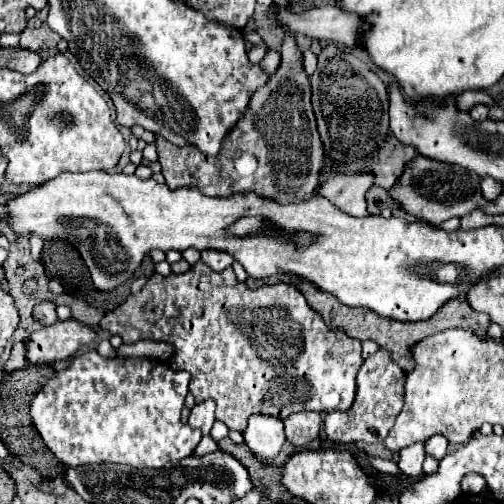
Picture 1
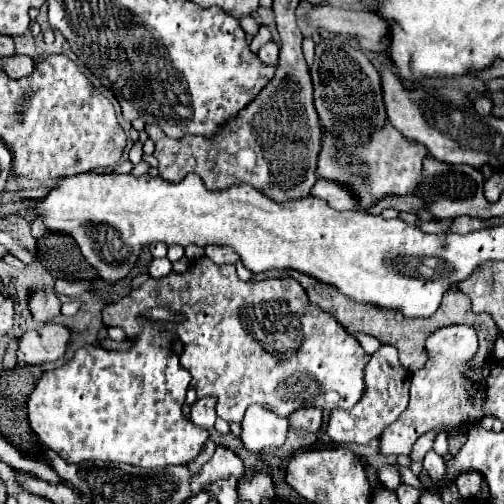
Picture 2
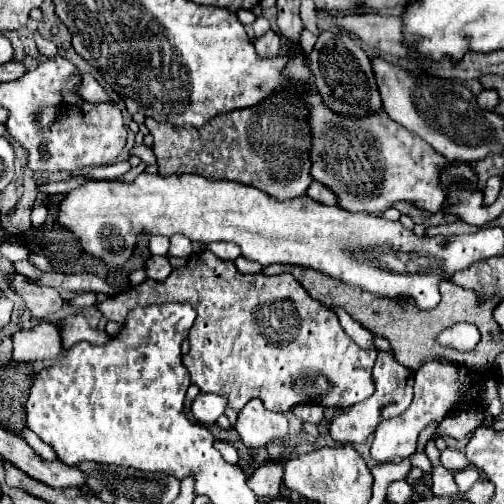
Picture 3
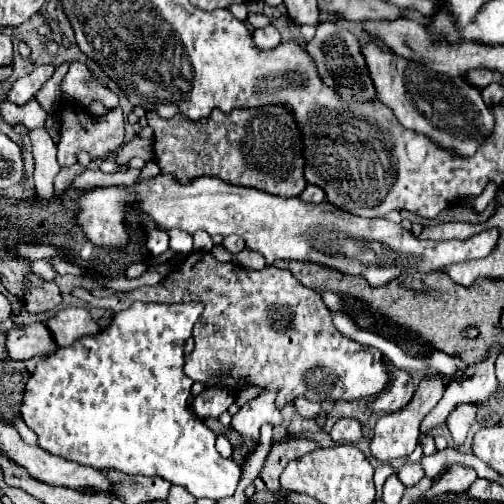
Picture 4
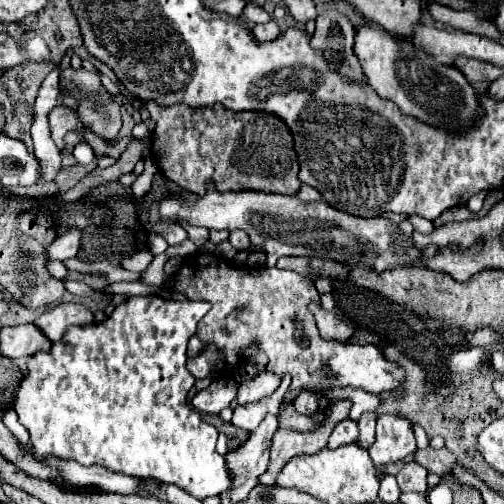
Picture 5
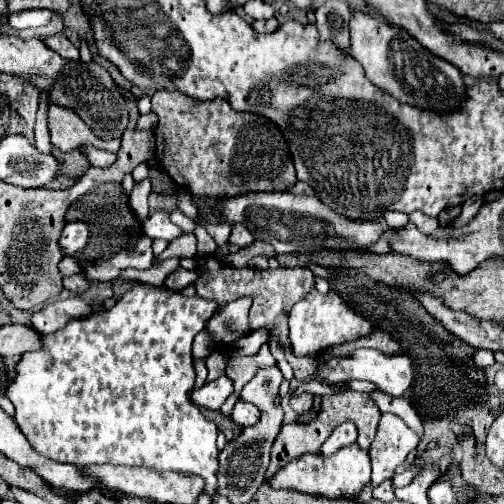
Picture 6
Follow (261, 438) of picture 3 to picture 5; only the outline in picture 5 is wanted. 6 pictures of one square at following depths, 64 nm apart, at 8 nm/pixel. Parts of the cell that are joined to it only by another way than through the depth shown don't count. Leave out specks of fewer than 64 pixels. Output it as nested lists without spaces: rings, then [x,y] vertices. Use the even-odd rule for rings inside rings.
[[[285,375],[282,379],[280,388],[270,398],[266,398],[262,402],[256,402],[256,404],[238,404],[234,408],[232,424],[238,426],[238,428],[242,428],[242,430],[246,430],[246,432],[252,432],[252,430],[258,428],[258,424],[264,420],[264,416],[268,412],[278,414],[278,406],[284,400],[284,394],[286,394],[286,390],[288,390],[288,386],[291,383],[289,375]]]

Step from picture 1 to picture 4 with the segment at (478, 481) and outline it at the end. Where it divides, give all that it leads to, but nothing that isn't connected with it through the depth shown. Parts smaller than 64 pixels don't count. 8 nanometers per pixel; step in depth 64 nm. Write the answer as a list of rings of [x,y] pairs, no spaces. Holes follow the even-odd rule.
[[[452,464],[426,492],[426,498],[430,500],[447,492],[463,492],[472,486],[472,482],[476,478],[478,476],[476,476],[476,472],[470,466]]]

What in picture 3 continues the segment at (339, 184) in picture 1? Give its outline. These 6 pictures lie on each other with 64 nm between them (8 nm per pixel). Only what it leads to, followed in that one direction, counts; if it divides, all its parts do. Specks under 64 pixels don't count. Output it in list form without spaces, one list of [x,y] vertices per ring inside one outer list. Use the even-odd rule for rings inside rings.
[[[312,182],[310,186],[308,186],[308,198],[312,198],[312,200],[318,200],[318,202],[322,202],[322,204],[330,204],[330,206],[334,206],[334,204],[338,204],[336,202],[336,196],[324,186],[324,184],[320,184],[320,182]]]

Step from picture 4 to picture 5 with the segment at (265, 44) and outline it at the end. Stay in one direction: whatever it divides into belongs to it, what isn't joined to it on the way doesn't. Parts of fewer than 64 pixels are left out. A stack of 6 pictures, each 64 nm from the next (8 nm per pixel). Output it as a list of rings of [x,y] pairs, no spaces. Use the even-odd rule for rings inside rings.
[[[270,20],[266,24],[256,24],[252,32],[256,34],[258,40],[274,40],[274,38],[280,36],[280,28],[278,28],[278,24],[274,20]]]

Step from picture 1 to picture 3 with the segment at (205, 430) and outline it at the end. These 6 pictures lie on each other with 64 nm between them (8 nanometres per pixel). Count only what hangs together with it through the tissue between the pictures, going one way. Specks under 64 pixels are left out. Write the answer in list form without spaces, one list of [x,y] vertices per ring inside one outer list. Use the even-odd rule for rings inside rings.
[[[200,392],[196,396],[196,400],[192,402],[192,414],[202,424],[214,424],[218,420],[218,416],[224,414],[224,404],[228,404],[228,400],[224,400],[224,396]]]

